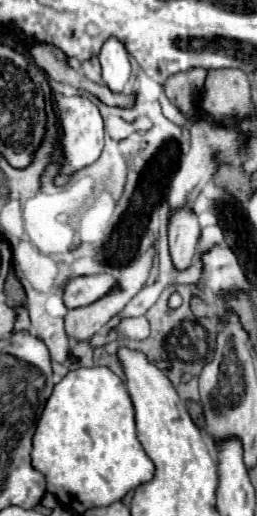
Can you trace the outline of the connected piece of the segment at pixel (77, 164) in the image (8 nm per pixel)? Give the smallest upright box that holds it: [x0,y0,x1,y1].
[53,91,103,185]

